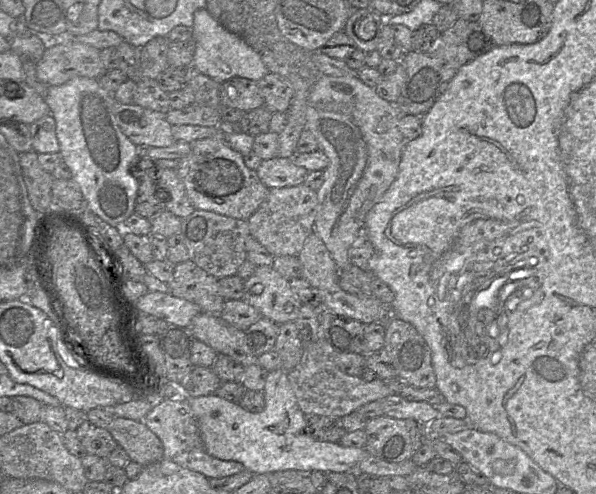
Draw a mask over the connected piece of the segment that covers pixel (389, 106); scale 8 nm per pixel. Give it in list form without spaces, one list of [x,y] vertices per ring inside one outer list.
[[[320,75],[316,83],[311,88],[307,111],[306,111],[306,129],[309,130],[314,137],[317,139],[319,143],[319,150],[323,151],[324,154],[329,159],[328,166],[323,170],[324,171],[324,182],[319,190],[317,190],[318,196],[318,210],[316,219],[314,222],[314,231],[318,234],[321,240],[326,245],[329,250],[333,260],[335,261],[338,269],[339,269],[339,277],[340,270],[348,269],[350,266],[354,266],[351,264],[349,260],[349,249],[351,248],[354,241],[362,234],[365,234],[365,223],[366,216],[369,211],[376,205],[385,192],[389,189],[393,181],[396,179],[399,164],[401,161],[401,156],[403,152],[404,145],[406,143],[406,139],[401,133],[399,129],[399,120],[401,117],[401,112],[398,110],[396,105],[382,99],[375,91],[375,88],[369,87],[365,85],[358,77],[356,76],[328,76],[328,75]]]

